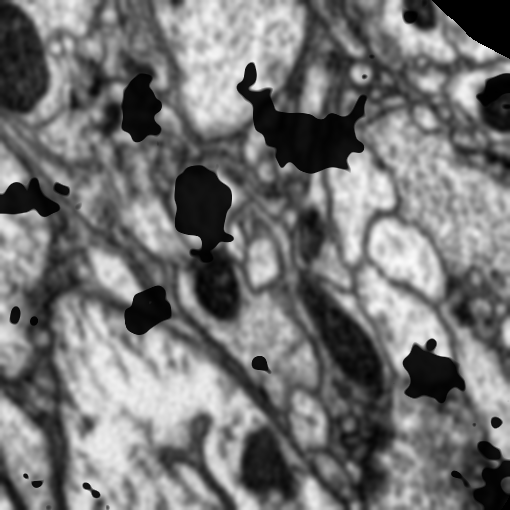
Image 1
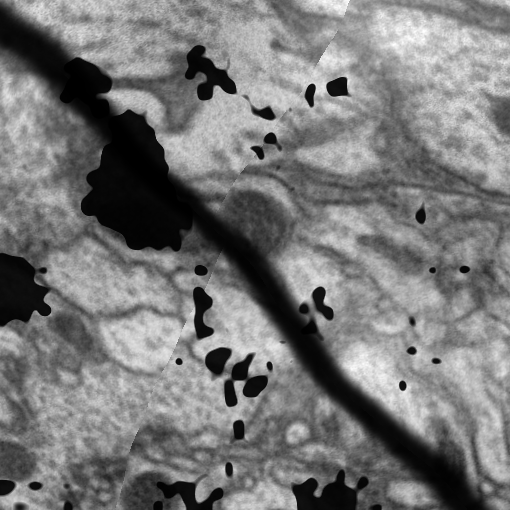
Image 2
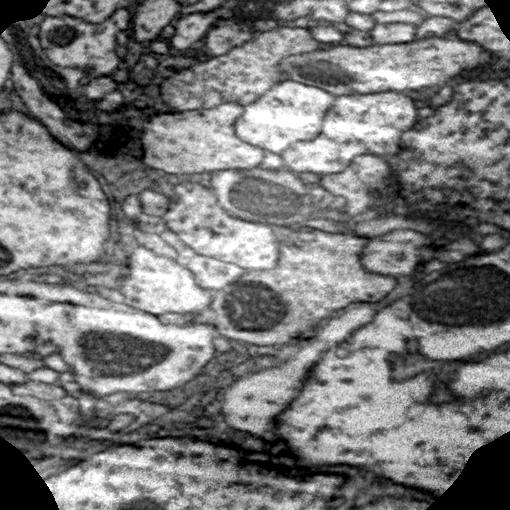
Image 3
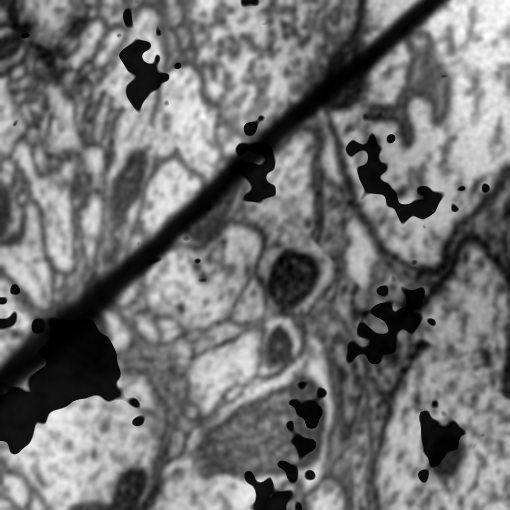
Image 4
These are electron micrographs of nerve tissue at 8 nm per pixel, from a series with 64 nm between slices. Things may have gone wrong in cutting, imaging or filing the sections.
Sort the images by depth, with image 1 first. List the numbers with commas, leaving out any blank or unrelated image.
1, 2, 3, 4

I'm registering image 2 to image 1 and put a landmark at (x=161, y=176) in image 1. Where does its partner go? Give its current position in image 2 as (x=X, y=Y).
(x=361, y=274)

